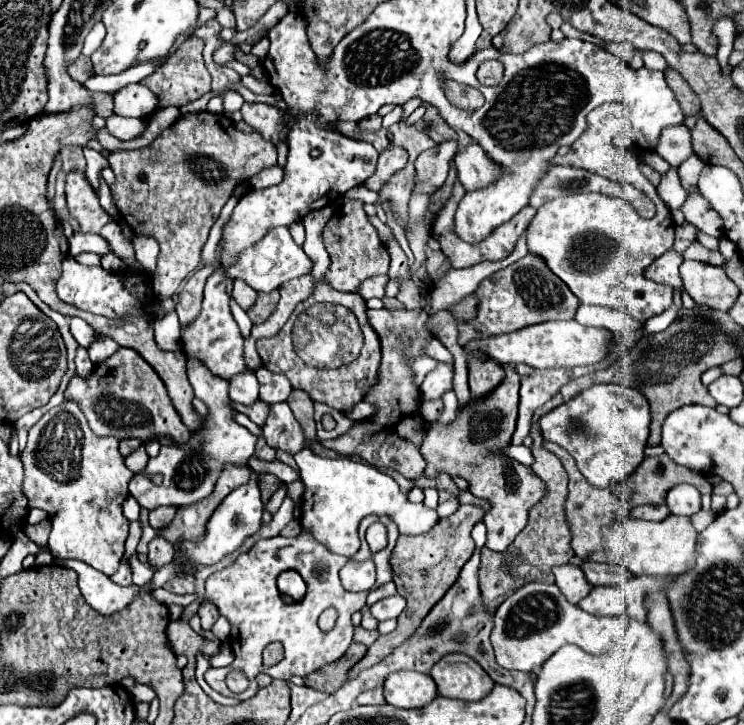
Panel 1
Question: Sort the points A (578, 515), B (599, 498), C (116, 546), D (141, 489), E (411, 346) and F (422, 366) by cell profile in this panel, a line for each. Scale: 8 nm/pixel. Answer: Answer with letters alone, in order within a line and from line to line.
A B
C
D
E
F

